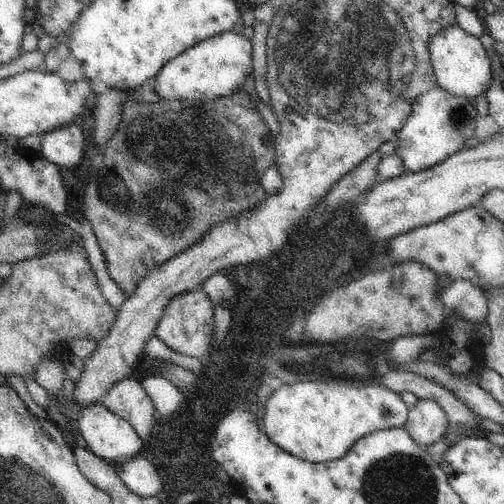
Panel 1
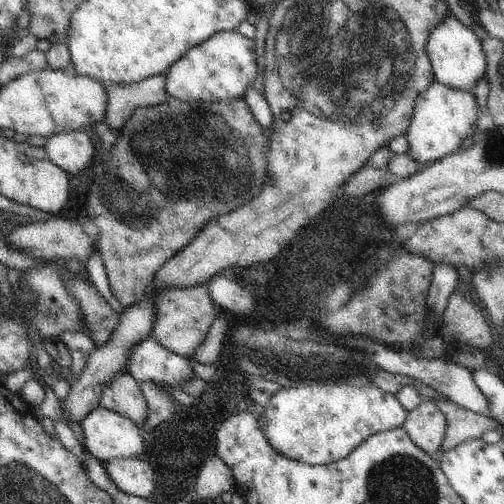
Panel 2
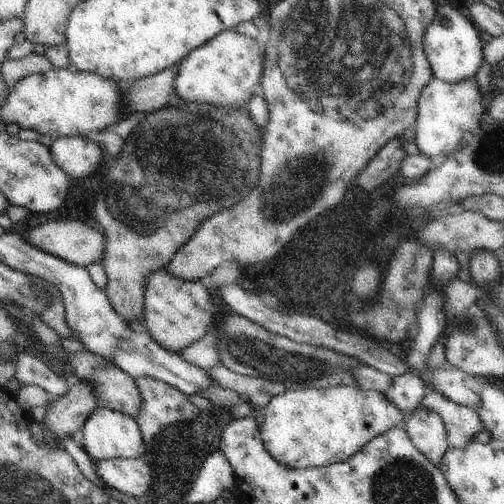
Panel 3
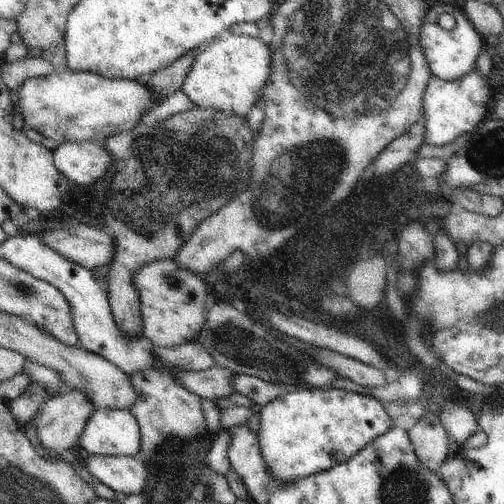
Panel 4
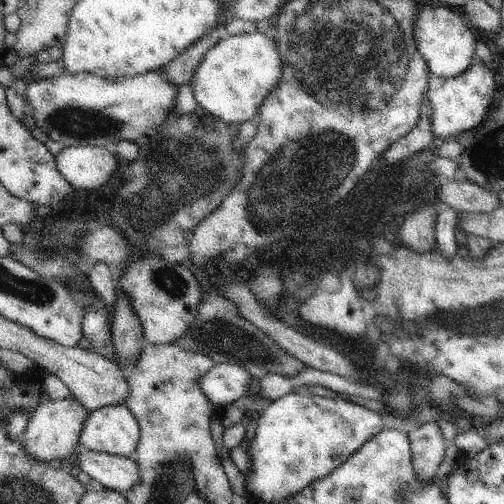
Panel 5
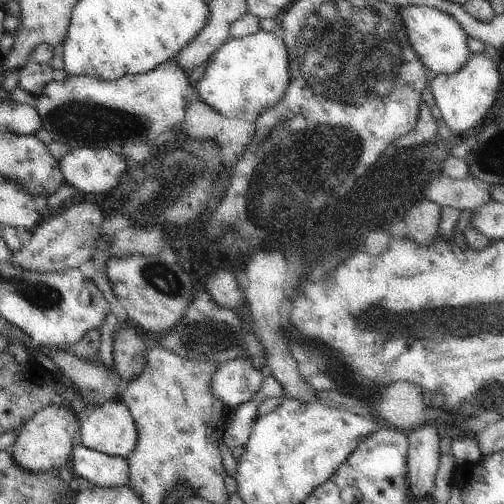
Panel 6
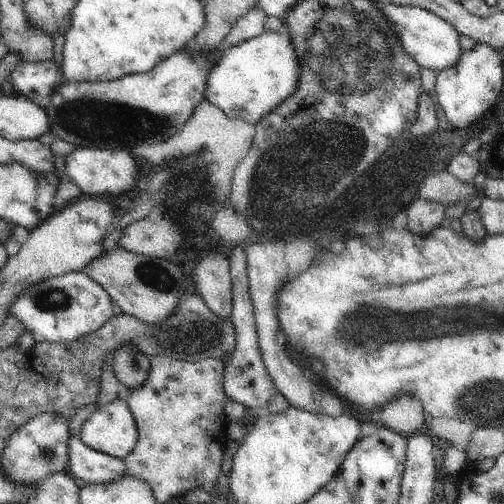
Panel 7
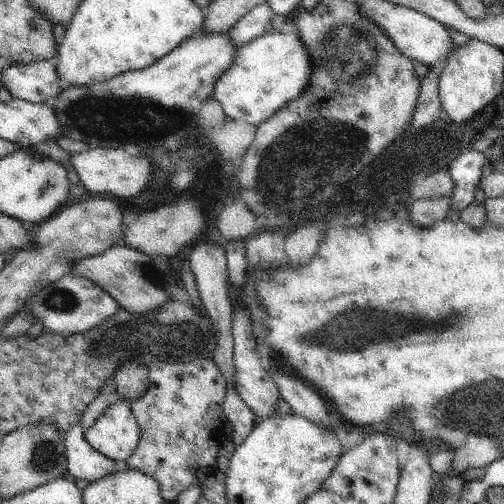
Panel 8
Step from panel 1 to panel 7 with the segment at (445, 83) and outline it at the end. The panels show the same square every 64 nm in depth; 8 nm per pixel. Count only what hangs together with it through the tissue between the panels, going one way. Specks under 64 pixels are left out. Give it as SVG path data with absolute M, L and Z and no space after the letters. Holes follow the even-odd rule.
M379 4L383 14L393 22L395 32L399 34L399 44L403 44L403 50L407 54L411 54L411 58L421 66L427 68L435 74L455 68L457 62L463 58L463 50L461 50L461 36L459 30L455 26L451 26L451 22L447 22L445 18L441 18L439 14L433 14L431 10L423 10L423 8L415 8L415 6L393 6L393 4Z

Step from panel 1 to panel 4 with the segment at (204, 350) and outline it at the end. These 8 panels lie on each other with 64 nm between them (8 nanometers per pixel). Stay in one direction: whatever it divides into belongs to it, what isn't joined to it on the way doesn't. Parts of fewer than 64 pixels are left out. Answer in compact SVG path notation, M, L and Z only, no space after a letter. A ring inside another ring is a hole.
M173 260L153 262L151 266L143 266L139 274L133 276L133 284L139 292L141 302L141 318L143 318L143 338L153 348L175 348L181 344L191 344L193 338L201 332L207 320L207 286L201 276L187 274L179 270Z

